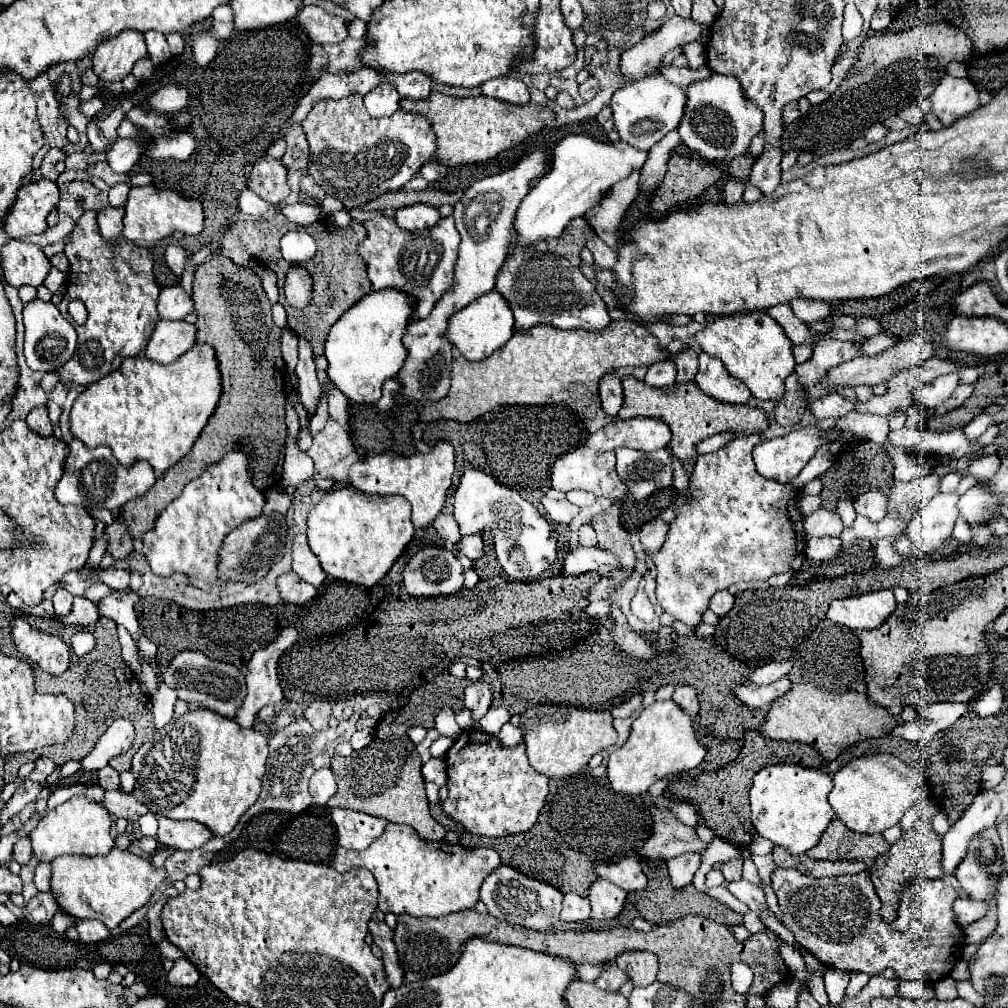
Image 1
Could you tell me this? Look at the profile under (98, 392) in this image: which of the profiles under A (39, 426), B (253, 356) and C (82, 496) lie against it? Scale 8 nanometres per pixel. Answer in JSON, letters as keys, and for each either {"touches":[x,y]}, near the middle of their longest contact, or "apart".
{"A":"apart","B":{"touches":[212,412]},"C":{"touches":[116,457]}}

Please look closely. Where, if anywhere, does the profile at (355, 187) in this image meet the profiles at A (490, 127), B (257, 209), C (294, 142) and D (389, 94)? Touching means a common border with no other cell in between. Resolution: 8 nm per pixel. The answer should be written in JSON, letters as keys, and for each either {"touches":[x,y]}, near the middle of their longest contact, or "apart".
{"A":{"touches":[430,125]},"B":"apart","C":{"touches":[307,144]},"D":{"touches":[371,115]}}

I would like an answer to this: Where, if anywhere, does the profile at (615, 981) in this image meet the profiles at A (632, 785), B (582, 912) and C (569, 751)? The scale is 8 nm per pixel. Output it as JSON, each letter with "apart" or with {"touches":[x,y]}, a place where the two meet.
{"A":"apart","B":"apart","C":"apart"}

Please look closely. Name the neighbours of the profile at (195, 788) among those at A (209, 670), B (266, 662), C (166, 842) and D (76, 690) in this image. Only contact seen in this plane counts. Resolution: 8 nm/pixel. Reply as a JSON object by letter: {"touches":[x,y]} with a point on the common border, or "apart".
{"A":{"touches":[220,713]},"B":{"touches":[241,725]},"C":{"touches":[188,819]},"D":{"touches":[138,749]}}

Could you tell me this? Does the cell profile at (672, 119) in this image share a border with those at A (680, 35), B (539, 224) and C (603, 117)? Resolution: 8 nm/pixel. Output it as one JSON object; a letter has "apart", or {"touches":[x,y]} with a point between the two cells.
{"A":{"touches":[638,79]},"B":{"touches":[633,147]},"C":{"touches":[614,122]}}

